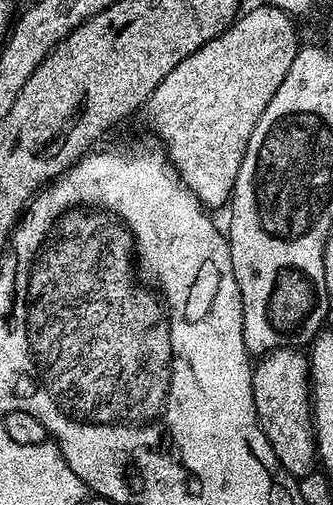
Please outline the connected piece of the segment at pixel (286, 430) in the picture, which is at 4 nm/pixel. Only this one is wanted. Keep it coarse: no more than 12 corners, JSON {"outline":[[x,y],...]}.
{"outline":[[308,355],[252,368],[260,428],[282,469],[317,470]]}

